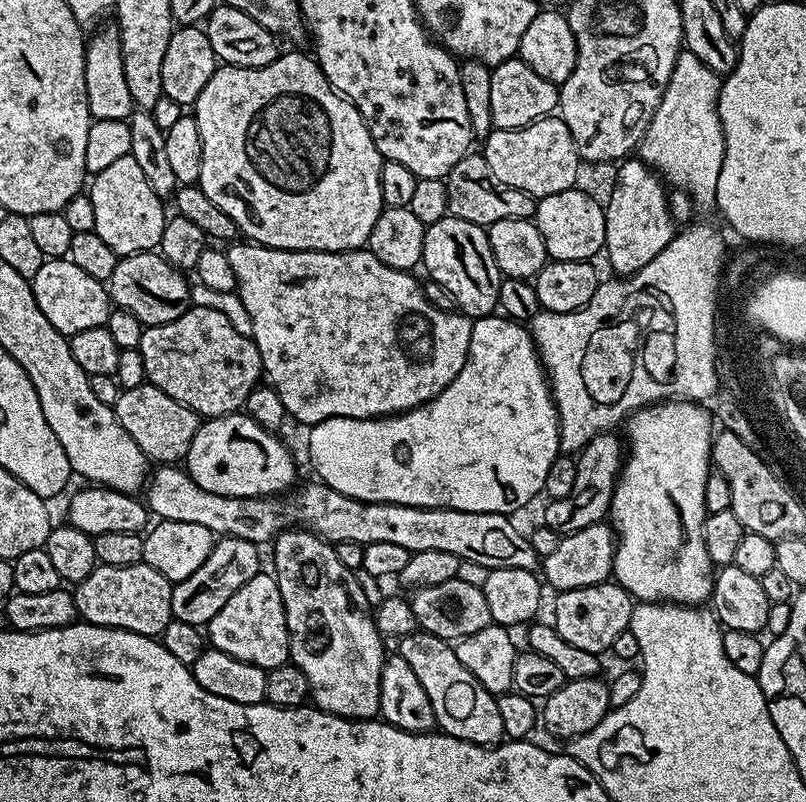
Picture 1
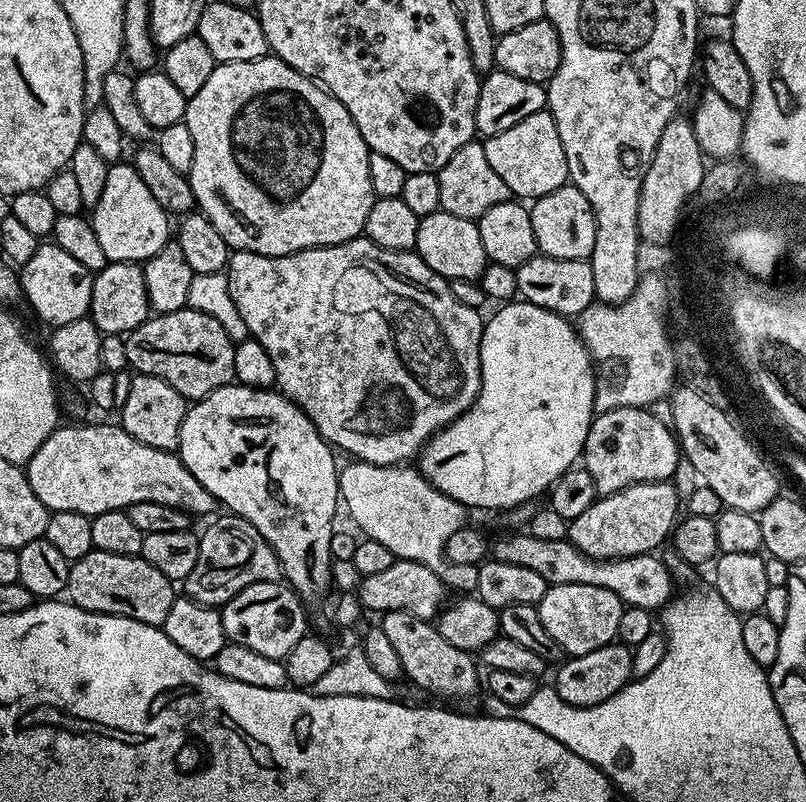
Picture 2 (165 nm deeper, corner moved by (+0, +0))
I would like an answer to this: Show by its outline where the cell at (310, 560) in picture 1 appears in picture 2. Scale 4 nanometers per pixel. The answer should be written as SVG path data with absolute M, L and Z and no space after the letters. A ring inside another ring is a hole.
M235 382L222 386L218 390L206 394L201 400L195 401L189 407L182 422L178 455L180 461L186 466L186 470L190 470L190 474L194 474L194 478L198 478L198 482L202 482L202 486L206 486L206 490L210 490L210 494L214 494L214 498L223 507L225 504L228 507L225 509L231 515L240 516L246 522L250 522L250 526L254 526L254 530L258 530L258 534L262 534L262 538L266 538L266 542L270 542L274 554L280 560L280 570L283 579L287 581L301 600L311 602L311 600L316 600L319 596L327 594L328 587L332 584L332 566L334 567L330 546L331 536L334 531L332 523L336 520L336 508L338 512L338 505L341 503L340 473L338 471L338 463L336 464L337 453L328 441L321 438L314 426L314 422L310 422L310 418L294 401L286 399L283 392L272 388L251 388L245 384Z

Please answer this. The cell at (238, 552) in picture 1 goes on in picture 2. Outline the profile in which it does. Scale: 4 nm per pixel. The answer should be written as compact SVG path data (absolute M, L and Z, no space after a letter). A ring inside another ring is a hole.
M224 514L221 520L213 519L205 532L199 533L198 562L194 562L194 570L182 582L187 599L196 600L200 604L223 606L233 600L246 586L254 586L254 582L263 580L280 580L280 560L274 554L270 542L250 526L240 516Z

